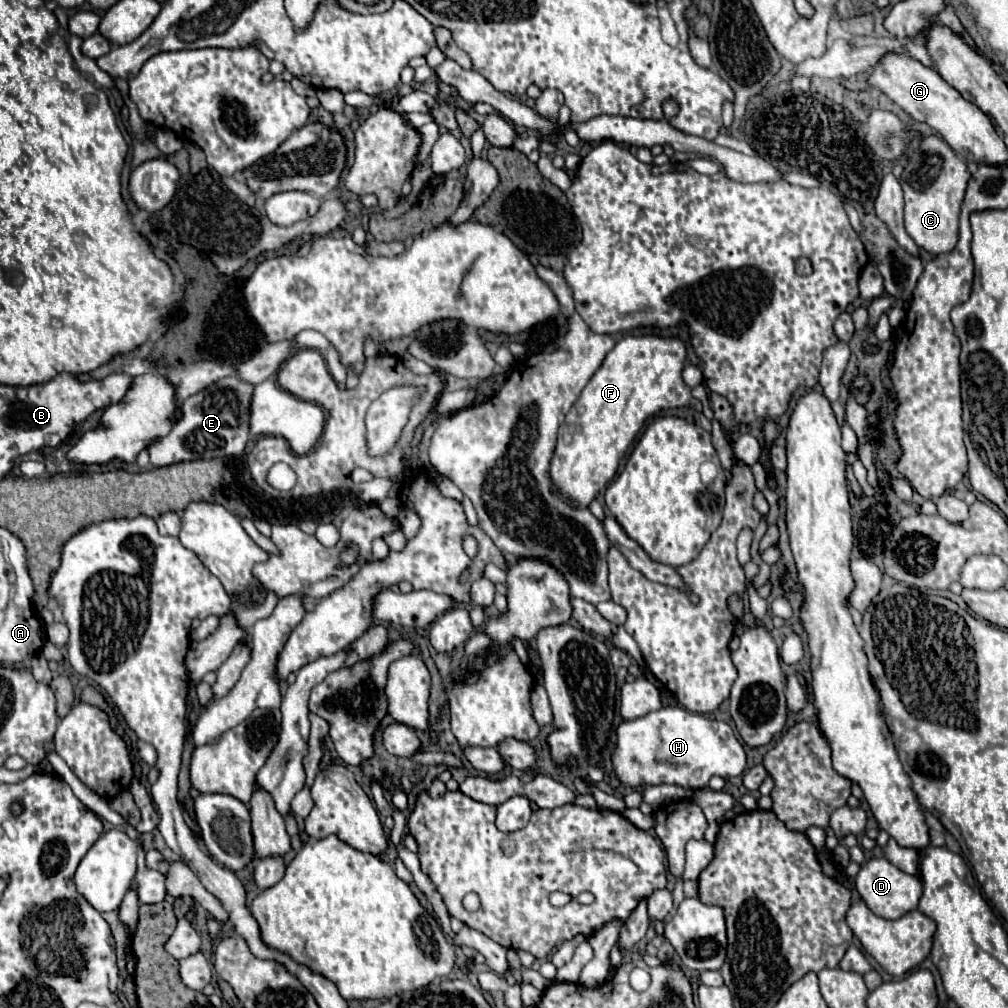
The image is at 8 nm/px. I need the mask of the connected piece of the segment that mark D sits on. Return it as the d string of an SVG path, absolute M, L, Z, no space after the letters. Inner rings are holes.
M885 858L867 860L861 866L861 870L855 878L855 884L857 884L859 896L865 900L869 910L885 920L897 920L901 916L905 916L907 912L915 910L919 906L919 898L923 896L921 880L917 876L909 876L909 874L901 872L899 868L889 864L889 860L885 860Z

